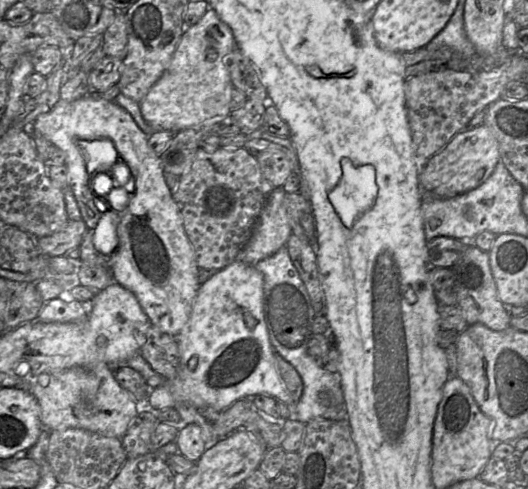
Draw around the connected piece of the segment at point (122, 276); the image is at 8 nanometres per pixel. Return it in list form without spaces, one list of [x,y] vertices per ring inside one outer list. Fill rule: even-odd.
[[[92,94],[72,102],[60,99],[50,112],[40,114],[34,120],[30,132],[42,135],[65,153],[69,188],[89,230],[96,228],[102,213],[110,207],[107,200],[105,207],[100,206],[92,192],[89,161],[97,160],[96,148],[87,147],[87,157],[80,142],[107,139],[113,143],[113,156],[96,166],[97,170],[101,170],[96,173],[96,177],[100,178],[99,174],[110,161],[115,162],[118,158],[130,169],[135,180],[135,190],[128,194],[126,205],[119,212],[118,246],[111,254],[109,271],[115,283],[135,295],[151,325],[176,337],[189,319],[200,287],[200,268],[184,230],[182,214],[166,184],[160,157],[149,147],[148,136],[130,113],[114,100],[108,101]]]

